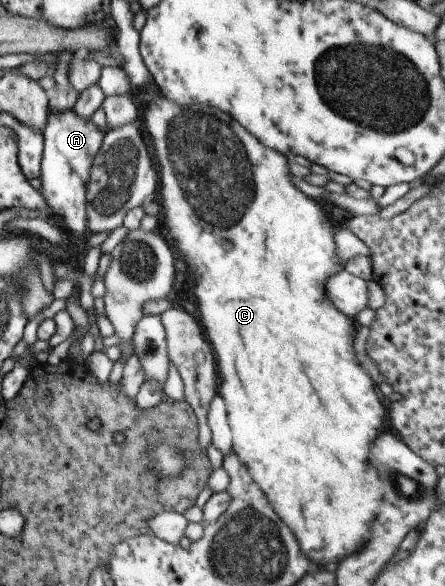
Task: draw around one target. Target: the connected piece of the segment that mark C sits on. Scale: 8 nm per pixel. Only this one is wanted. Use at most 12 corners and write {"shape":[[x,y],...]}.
{"shape":[[219,108],[145,110],[233,450],[305,558],[387,410],[337,225]]}

